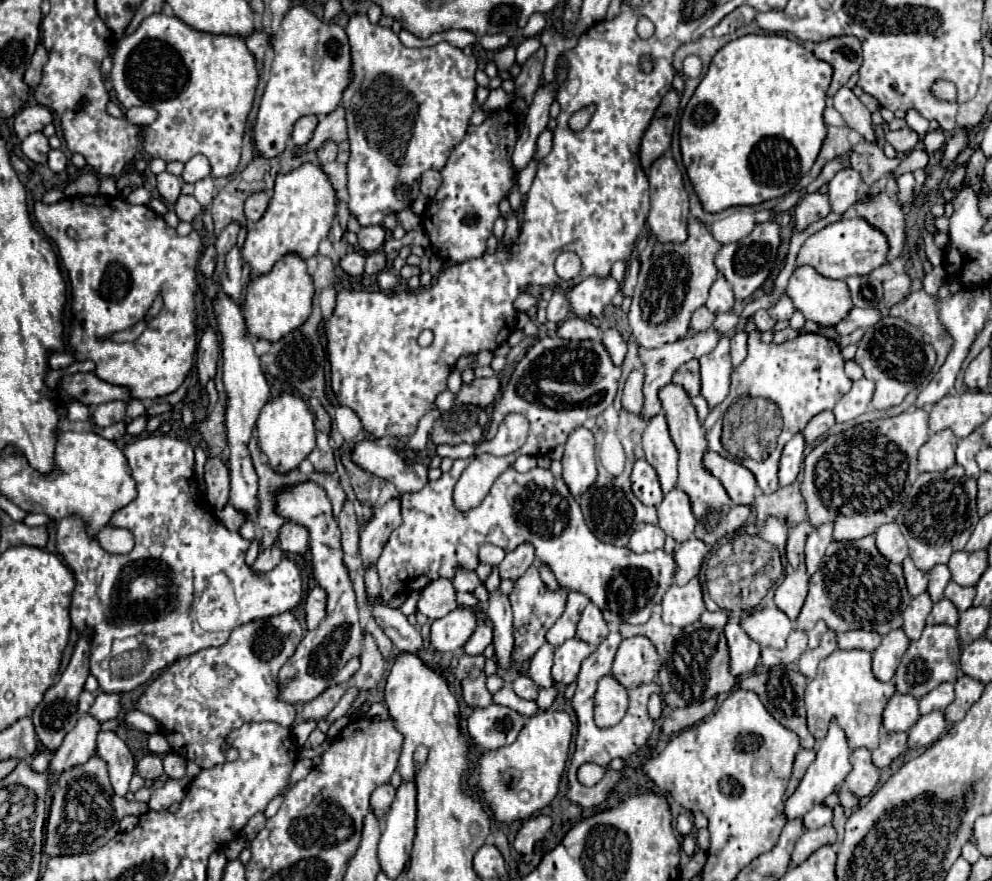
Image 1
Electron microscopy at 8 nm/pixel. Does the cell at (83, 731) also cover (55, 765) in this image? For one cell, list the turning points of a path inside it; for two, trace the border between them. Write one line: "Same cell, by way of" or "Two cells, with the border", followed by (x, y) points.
Same cell, by way of (62, 756)

